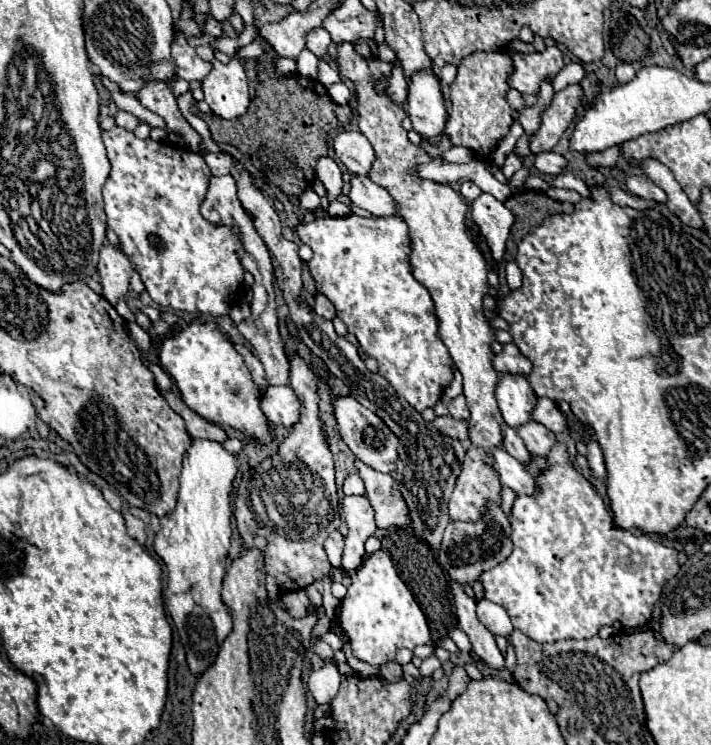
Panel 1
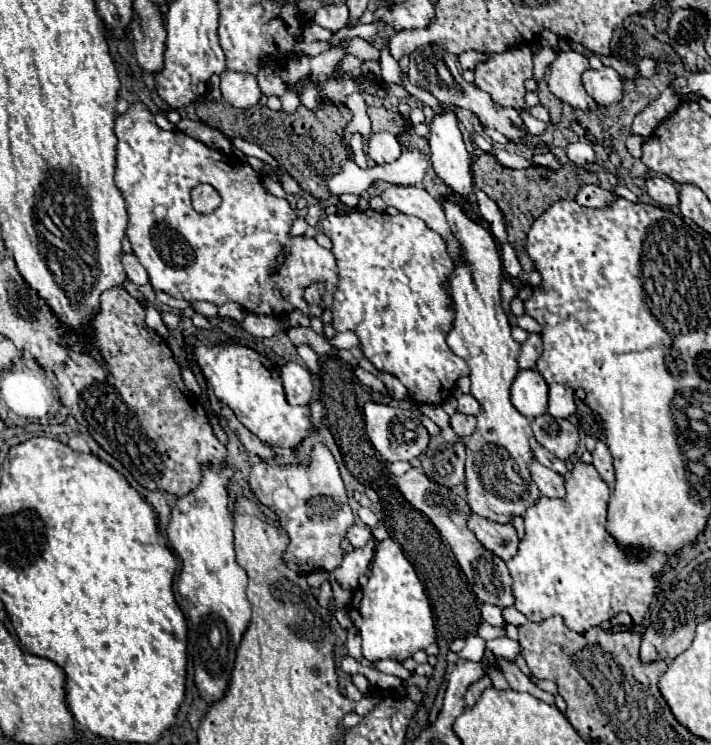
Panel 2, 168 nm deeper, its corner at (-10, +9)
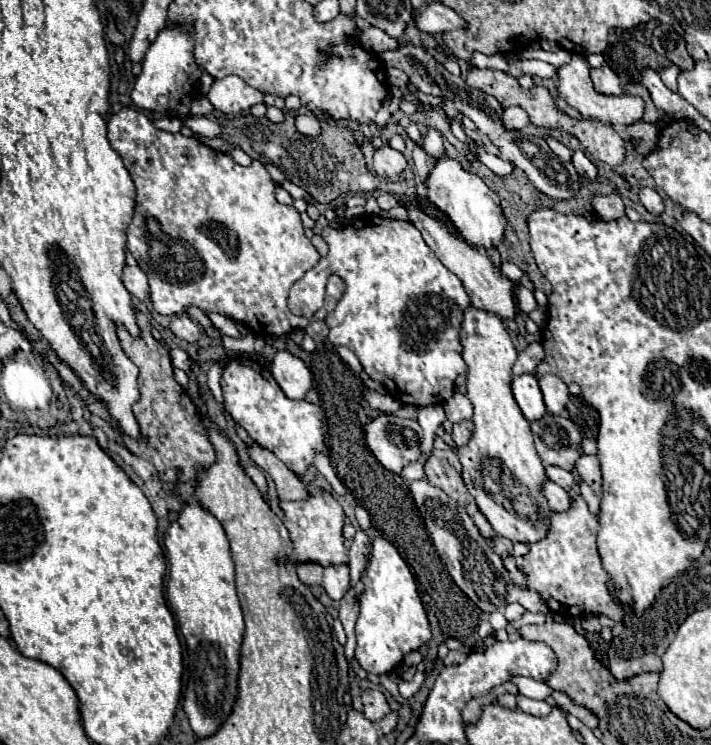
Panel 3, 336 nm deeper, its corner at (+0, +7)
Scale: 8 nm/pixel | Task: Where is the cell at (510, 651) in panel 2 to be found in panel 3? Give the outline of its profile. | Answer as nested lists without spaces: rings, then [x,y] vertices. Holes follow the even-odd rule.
[[[513,677],[511,681],[519,687],[519,693],[525,695],[525,697],[531,697],[531,699],[545,699],[545,697],[553,695],[553,689],[551,689],[547,683],[539,683],[539,681],[525,679],[525,677]]]

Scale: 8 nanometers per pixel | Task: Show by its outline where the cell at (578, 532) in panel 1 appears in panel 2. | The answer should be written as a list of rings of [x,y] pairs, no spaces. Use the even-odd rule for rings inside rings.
[[[583,461],[575,463],[565,479],[565,489],[565,497],[539,497],[525,513],[525,537],[519,543],[517,555],[507,561],[507,569],[513,577],[511,593],[515,597],[515,609],[533,623],[559,615],[565,625],[577,633],[597,627],[601,621],[619,613],[629,613],[633,623],[641,623],[655,597],[655,589],[659,587],[659,575],[667,563],[667,555],[653,549],[631,553],[631,549],[621,547],[611,537],[607,531],[607,501],[611,491],[593,465]]]

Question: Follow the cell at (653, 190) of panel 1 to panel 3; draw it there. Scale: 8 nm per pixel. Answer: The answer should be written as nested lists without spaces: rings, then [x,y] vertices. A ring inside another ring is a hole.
[[[643,187],[643,189],[639,191],[639,201],[643,203],[643,207],[645,207],[651,215],[661,215],[663,209],[665,209],[663,199],[661,199],[659,193],[657,193],[655,189],[651,189],[651,187]]]

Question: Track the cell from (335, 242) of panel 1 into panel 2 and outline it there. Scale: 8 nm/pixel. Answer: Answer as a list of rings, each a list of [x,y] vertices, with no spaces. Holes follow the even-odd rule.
[[[365,209],[365,211],[353,211],[349,215],[327,215],[321,219],[321,227],[323,227],[323,233],[333,241],[333,255],[337,259],[337,269],[339,269],[339,283],[337,283],[337,291],[333,295],[333,327],[337,331],[355,331],[359,335],[359,347],[361,351],[365,353],[365,357],[379,369],[379,371],[385,371],[385,373],[391,373],[395,375],[409,391],[409,397],[417,403],[433,403],[433,405],[439,405],[443,401],[447,401],[455,389],[455,381],[461,377],[461,375],[469,375],[469,367],[467,363],[457,357],[445,343],[445,337],[451,329],[451,323],[453,323],[453,307],[451,307],[451,297],[445,293],[443,289],[443,279],[451,273],[451,257],[447,257],[447,245],[443,245],[443,237],[439,237],[439,233],[435,233],[433,229],[427,227],[427,223],[419,217],[409,217],[409,215],[387,215],[387,213],[379,213],[379,211],[373,211],[373,209]]]

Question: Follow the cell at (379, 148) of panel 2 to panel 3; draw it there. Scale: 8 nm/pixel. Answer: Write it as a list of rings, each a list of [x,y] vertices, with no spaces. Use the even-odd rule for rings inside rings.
[[[385,145],[385,147],[377,149],[377,153],[373,157],[373,167],[379,177],[397,177],[407,169],[407,159],[403,157],[403,153]]]

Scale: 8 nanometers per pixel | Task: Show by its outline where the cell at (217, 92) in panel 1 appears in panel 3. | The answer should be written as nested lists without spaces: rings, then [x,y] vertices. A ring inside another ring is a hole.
[[[229,75],[213,83],[207,93],[211,105],[223,113],[241,113],[257,103],[263,103],[263,93],[247,85],[243,79]]]

